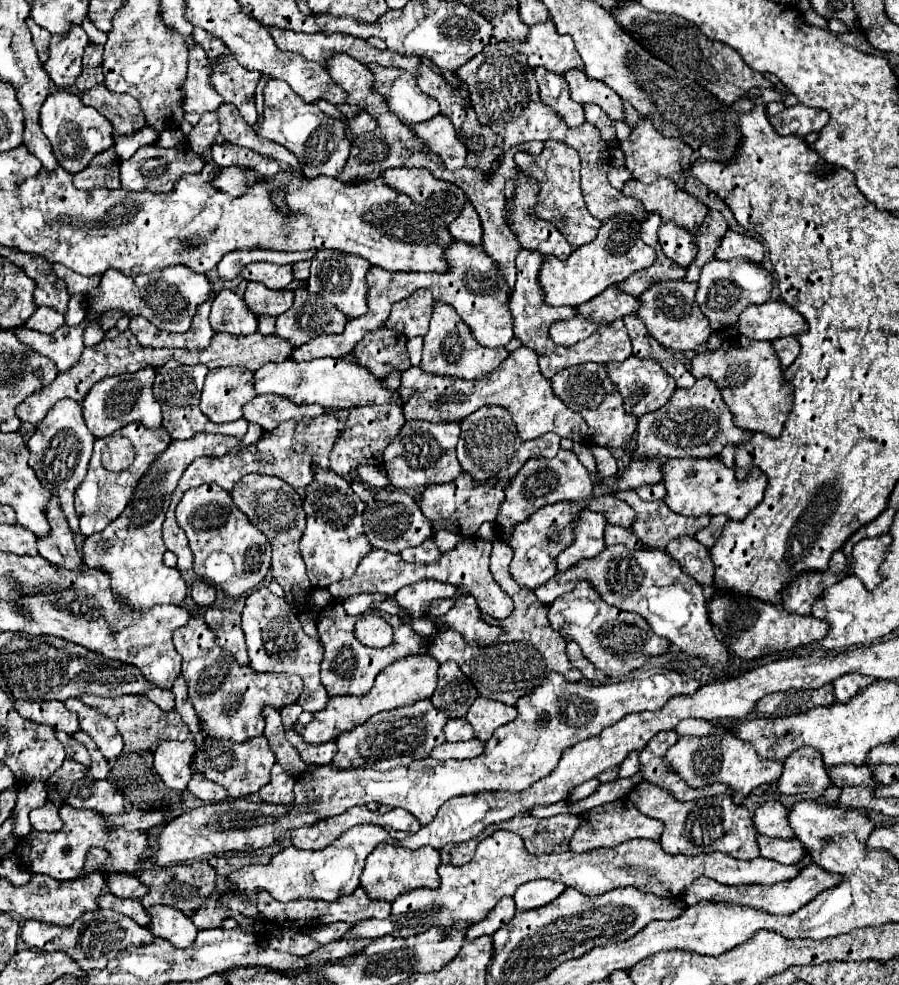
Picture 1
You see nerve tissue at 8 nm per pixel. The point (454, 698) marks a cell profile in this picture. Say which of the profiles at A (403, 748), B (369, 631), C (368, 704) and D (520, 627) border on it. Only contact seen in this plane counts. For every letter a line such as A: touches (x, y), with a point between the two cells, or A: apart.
A: touches (438, 709)
B: apart
C: touches (436, 682)
D: touches (464, 674)

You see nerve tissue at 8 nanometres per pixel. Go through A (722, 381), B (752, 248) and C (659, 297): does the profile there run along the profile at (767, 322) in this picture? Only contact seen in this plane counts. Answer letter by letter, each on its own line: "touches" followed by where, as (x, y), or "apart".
A: touches (753, 339)
B: apart
C: apart

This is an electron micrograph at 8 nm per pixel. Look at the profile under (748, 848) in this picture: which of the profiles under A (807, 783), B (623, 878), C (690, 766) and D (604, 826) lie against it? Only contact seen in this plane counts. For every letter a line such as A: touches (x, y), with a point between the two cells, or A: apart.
A: apart
B: touches (707, 853)
C: touches (733, 801)
D: touches (647, 815)

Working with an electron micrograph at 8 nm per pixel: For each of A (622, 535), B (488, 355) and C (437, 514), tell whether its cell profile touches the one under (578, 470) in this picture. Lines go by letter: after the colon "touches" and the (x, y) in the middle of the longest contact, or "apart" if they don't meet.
A: apart
B: apart
C: touches (500, 504)

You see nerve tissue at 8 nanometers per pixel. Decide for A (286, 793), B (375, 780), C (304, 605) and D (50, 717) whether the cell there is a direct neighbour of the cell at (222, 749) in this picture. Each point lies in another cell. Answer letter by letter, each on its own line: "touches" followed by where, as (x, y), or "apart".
A: touches (269, 778)
B: touches (238, 797)
C: apart
D: apart

